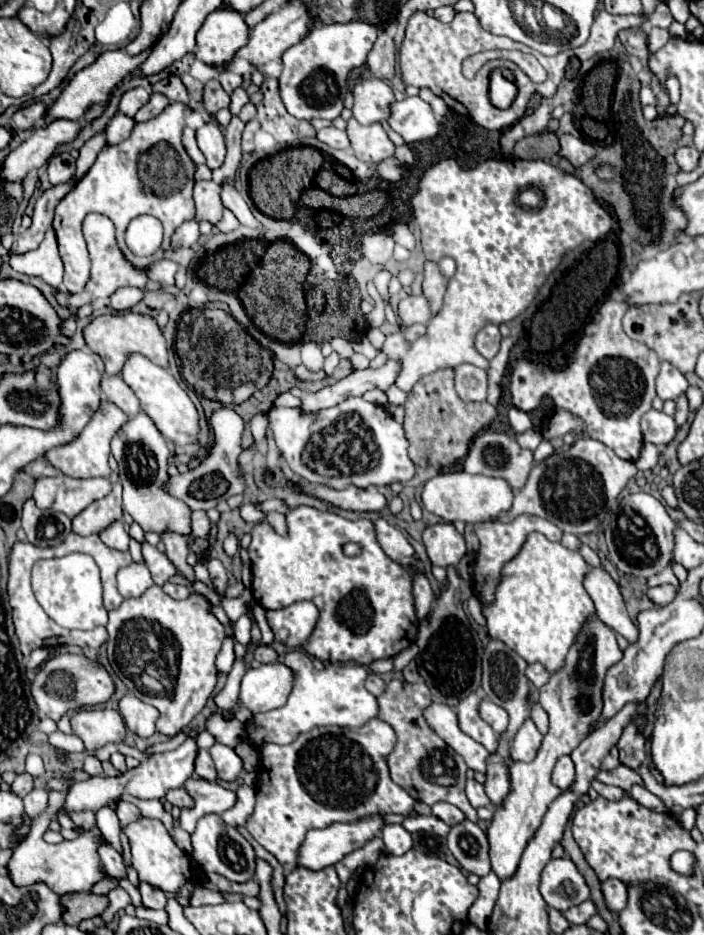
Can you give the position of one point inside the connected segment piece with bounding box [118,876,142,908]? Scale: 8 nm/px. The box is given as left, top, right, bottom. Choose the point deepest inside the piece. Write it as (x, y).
(124, 882)

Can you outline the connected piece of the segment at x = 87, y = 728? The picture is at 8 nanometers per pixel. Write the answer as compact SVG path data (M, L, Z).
M80 710L70 720L72 732L82 738L86 750L102 748L104 744L122 742L126 736L126 726L116 710Z

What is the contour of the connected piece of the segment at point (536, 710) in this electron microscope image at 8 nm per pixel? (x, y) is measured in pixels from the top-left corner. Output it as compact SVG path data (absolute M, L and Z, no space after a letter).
M533 703L531 709L532 710L530 716L532 717L539 731L545 735L548 732L549 728L547 713L545 710L541 710L543 708L538 703Z

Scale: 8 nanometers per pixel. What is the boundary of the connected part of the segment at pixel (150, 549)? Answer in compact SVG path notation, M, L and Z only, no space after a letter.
M146 540L142 542L142 554L144 554L144 560L146 560L150 572L152 572L154 584L164 586L168 582L168 578L178 574L178 568L170 562L170 558L164 552L160 552L156 546L150 546Z

